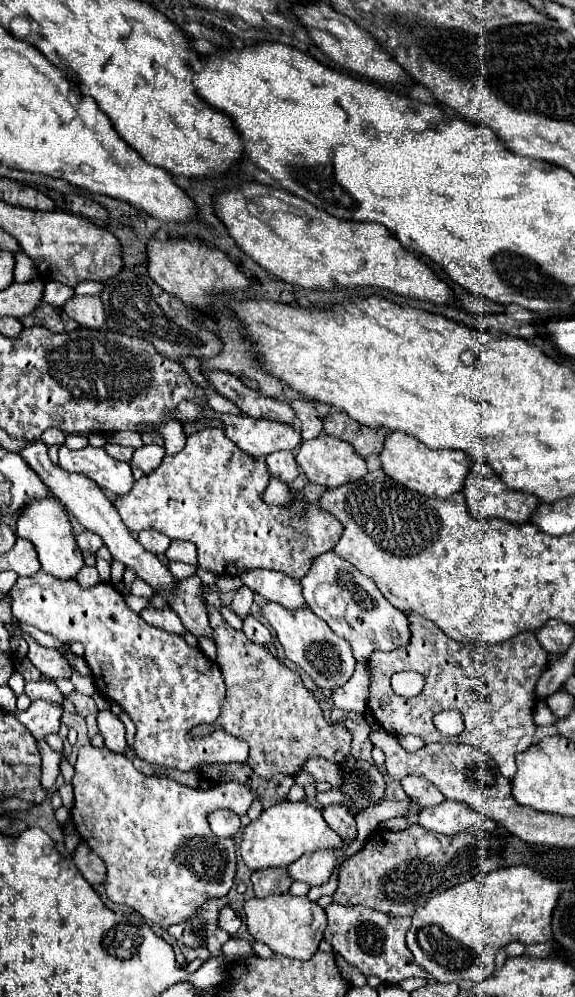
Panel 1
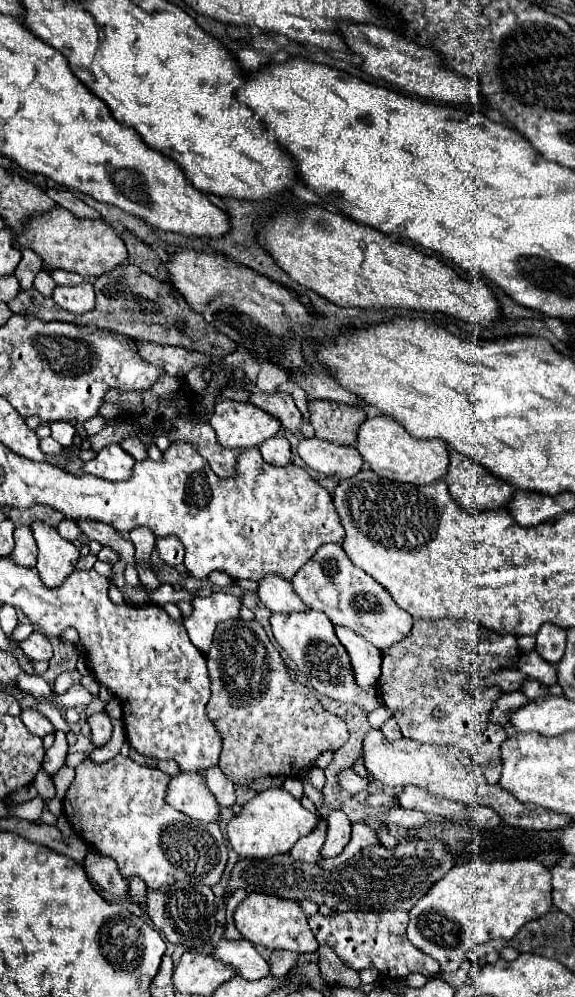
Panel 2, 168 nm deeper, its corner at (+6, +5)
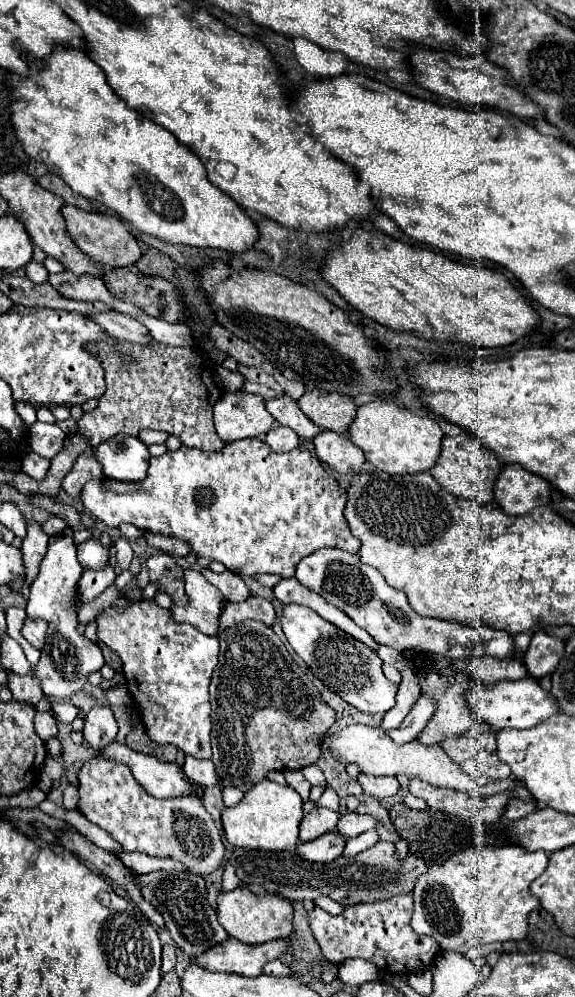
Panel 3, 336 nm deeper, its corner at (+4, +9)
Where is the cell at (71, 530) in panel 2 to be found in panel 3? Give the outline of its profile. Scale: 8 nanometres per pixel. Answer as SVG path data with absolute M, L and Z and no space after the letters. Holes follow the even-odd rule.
M51 517L51 519L47 519L41 527L43 527L43 531L45 531L47 535L61 535L61 533L67 529L67 523L65 523L63 519Z

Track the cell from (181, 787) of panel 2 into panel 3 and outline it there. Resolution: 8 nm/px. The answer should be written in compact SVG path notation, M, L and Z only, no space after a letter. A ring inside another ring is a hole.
M111 743L103 749L103 755L115 761L121 761L131 767L133 777L149 791L149 795L157 799L169 799L169 797L195 797L203 801L201 793L195 791L195 785L183 775L183 769L175 763L163 763L155 757L141 755L137 751L131 751L127 745Z

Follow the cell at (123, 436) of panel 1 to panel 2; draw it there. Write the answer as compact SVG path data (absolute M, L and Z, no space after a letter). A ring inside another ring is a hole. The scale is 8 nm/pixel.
M95 415L95 417L91 417L91 419L87 419L85 423L83 423L83 427L85 427L85 433L87 433L87 437L91 437L91 435L97 435L103 427L105 427L105 419L101 417L101 415Z

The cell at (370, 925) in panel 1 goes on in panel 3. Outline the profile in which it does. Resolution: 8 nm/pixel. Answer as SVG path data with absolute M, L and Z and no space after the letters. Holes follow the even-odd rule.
M399 895L381 903L349 905L341 915L335 917L315 907L313 911L309 911L309 925L321 947L321 953L331 963L343 963L345 959L361 957L389 973L411 973L415 969L429 967L439 953L439 945L433 937L421 937L411 929L411 913L413 897Z

